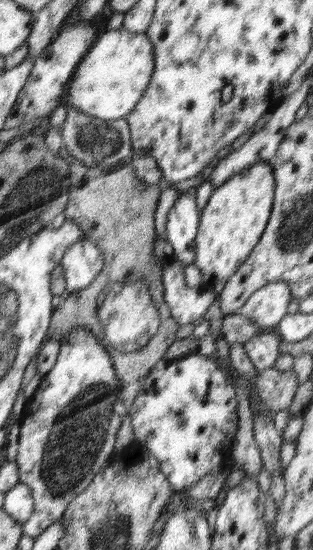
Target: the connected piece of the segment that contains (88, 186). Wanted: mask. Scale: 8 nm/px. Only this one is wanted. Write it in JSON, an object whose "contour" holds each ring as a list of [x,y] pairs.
{"contour":[[[127,161],[124,168],[114,167],[108,173],[80,184],[78,188],[71,188],[70,200],[64,210],[66,220],[76,222],[84,232],[84,238],[96,244],[104,257],[104,265],[88,287],[72,293],[53,310],[47,337],[49,341],[65,340],[72,329],[82,327],[82,324],[90,322],[90,318],[97,316],[105,332],[103,341],[107,344],[115,375],[122,387],[145,378],[148,371],[166,355],[168,348],[172,347],[178,328],[177,322],[171,317],[171,308],[164,300],[163,266],[154,254],[155,214],[160,193],[159,185],[140,180],[135,175],[131,162]]]}

